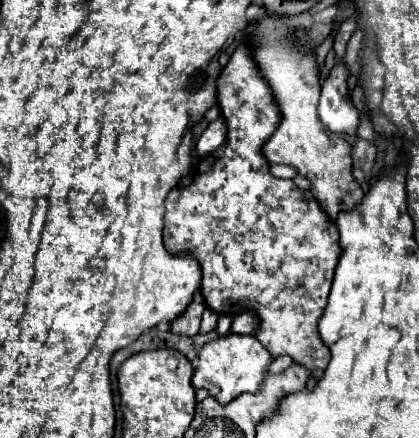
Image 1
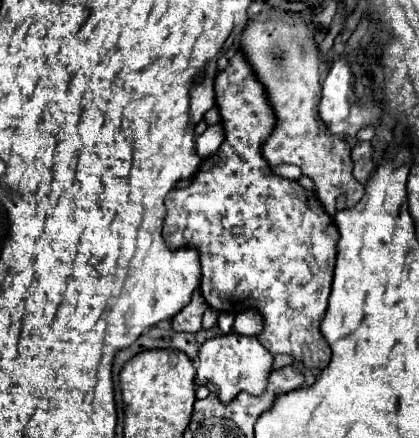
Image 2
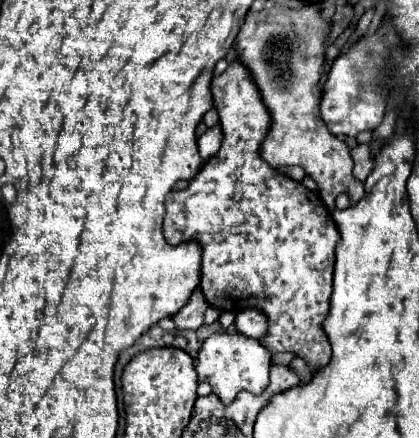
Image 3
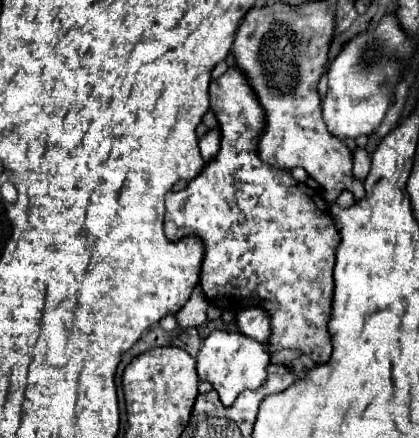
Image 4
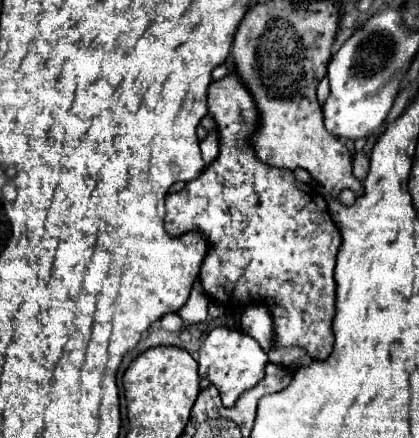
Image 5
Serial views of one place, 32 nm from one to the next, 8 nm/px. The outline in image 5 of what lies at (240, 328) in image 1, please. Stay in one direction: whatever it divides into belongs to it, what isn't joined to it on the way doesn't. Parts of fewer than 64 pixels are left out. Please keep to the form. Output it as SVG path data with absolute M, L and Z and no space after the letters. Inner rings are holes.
M248 306L240 316L240 326L244 334L258 340L264 350L272 348L272 318L270 312L262 306Z

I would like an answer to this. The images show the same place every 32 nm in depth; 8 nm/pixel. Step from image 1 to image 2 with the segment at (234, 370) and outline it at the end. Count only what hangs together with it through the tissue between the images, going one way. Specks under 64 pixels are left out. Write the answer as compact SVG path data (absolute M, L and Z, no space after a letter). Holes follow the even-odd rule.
M224 334L210 338L200 346L198 354L198 368L196 368L196 386L210 388L212 394L216 394L218 400L224 404L232 402L240 392L260 394L266 388L268 374L272 366L272 354L264 350L264 346L256 338L248 338L242 334Z

